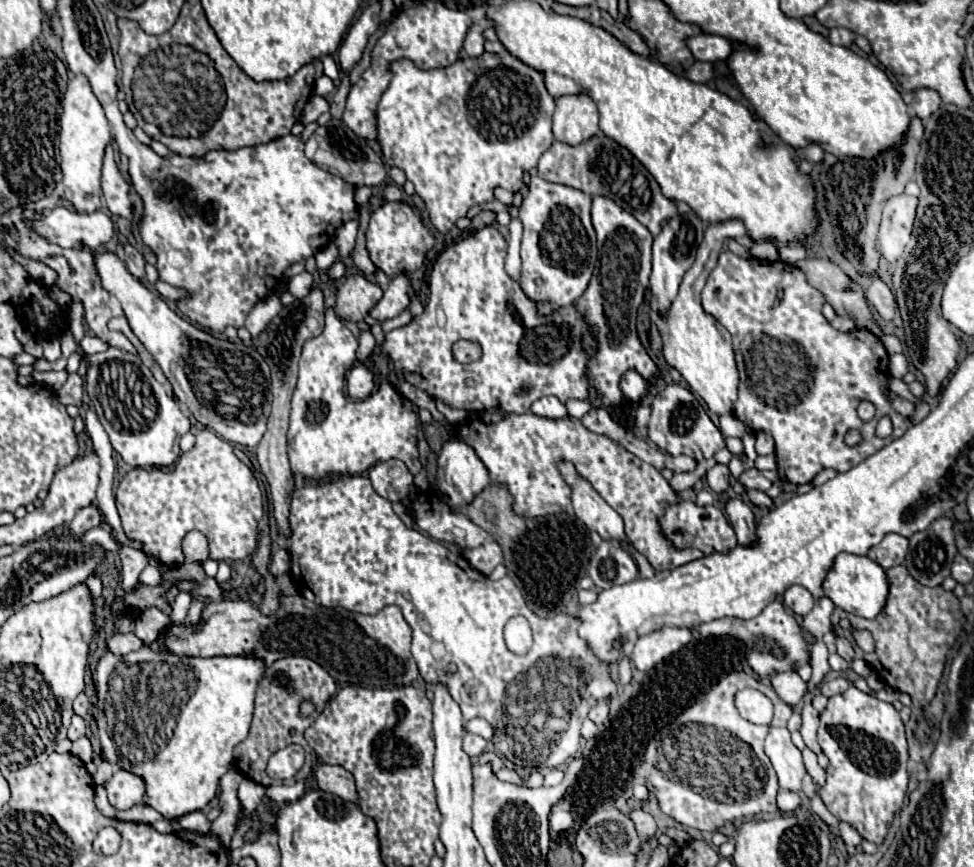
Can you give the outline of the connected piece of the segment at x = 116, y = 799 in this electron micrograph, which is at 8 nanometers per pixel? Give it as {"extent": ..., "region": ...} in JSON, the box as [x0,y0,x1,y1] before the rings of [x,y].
{"extent":[106,770,144,810],"region":[[[118,770],[106,784],[106,790],[108,800],[116,810],[132,808],[136,802],[142,802],[144,798],[144,782],[126,770]]]}

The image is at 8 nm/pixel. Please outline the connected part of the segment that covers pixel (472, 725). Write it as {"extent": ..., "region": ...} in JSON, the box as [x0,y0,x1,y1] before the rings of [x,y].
{"extent":[464,718,494,740],"region":[[[482,718],[468,720],[468,722],[464,724],[464,728],[466,728],[468,732],[472,732],[472,734],[478,734],[478,736],[482,736],[484,740],[490,740],[490,738],[492,738],[492,734],[494,734],[492,726],[490,726],[486,720],[482,720]]]}

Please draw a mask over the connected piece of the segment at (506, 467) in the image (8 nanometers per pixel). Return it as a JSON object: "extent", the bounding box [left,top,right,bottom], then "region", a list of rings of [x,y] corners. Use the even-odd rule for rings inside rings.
{"extent":[458,414,704,572],"region":[[[508,414],[498,424],[484,424],[478,418],[470,418],[458,424],[458,434],[466,436],[466,442],[482,458],[492,482],[508,486],[510,494],[514,496],[514,510],[518,514],[558,514],[568,506],[570,488],[558,474],[558,460],[570,460],[578,472],[590,480],[596,492],[624,518],[626,536],[630,538],[632,546],[648,558],[654,570],[662,572],[666,568],[678,568],[690,560],[698,560],[698,556],[704,556],[696,548],[674,550],[672,544],[660,534],[658,516],[664,514],[664,508],[670,502],[680,500],[660,472],[652,464],[646,464],[620,448],[610,438],[586,430],[586,426],[582,426],[582,422],[576,418],[548,420],[534,414]],[[572,448],[574,454],[570,452]]]}

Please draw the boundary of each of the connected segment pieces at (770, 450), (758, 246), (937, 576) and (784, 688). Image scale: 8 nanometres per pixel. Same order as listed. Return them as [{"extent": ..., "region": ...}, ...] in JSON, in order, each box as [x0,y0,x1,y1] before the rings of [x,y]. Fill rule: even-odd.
[{"extent":[756,432,774,456],"region":[[[756,432],[756,452],[760,456],[774,454],[774,438],[766,432]]]},{"extent":[750,240,780,260],"region":[[[756,240],[752,246],[750,246],[750,254],[754,258],[760,258],[760,260],[780,260],[780,254],[778,254],[778,244],[772,242],[772,240]]]},{"extent":[904,518,956,586],"region":[[[938,518],[926,530],[910,536],[910,550],[904,566],[910,576],[924,586],[940,586],[950,576],[950,564],[956,556],[950,518]]]},{"extent":[770,670,808,708],"region":[[[786,670],[786,672],[776,672],[770,678],[770,684],[774,688],[774,692],[792,708],[800,706],[804,692],[808,690],[808,684],[798,676],[798,672],[794,670]]]}]

